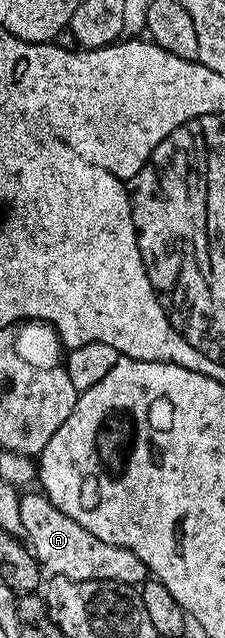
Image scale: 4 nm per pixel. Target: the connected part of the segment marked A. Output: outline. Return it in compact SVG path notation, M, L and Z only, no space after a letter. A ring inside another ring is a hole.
M39 491L31 492L21 495L20 517L23 533L28 534L27 543L39 560L41 569L47 570L53 576L65 575L80 580L120 580L123 584L133 586L143 585L149 579L148 567L142 562L142 558L138 558L138 554L110 542L102 542L102 538L94 538L94 534L78 526L74 518L66 518L66 514L53 506L47 496Z

